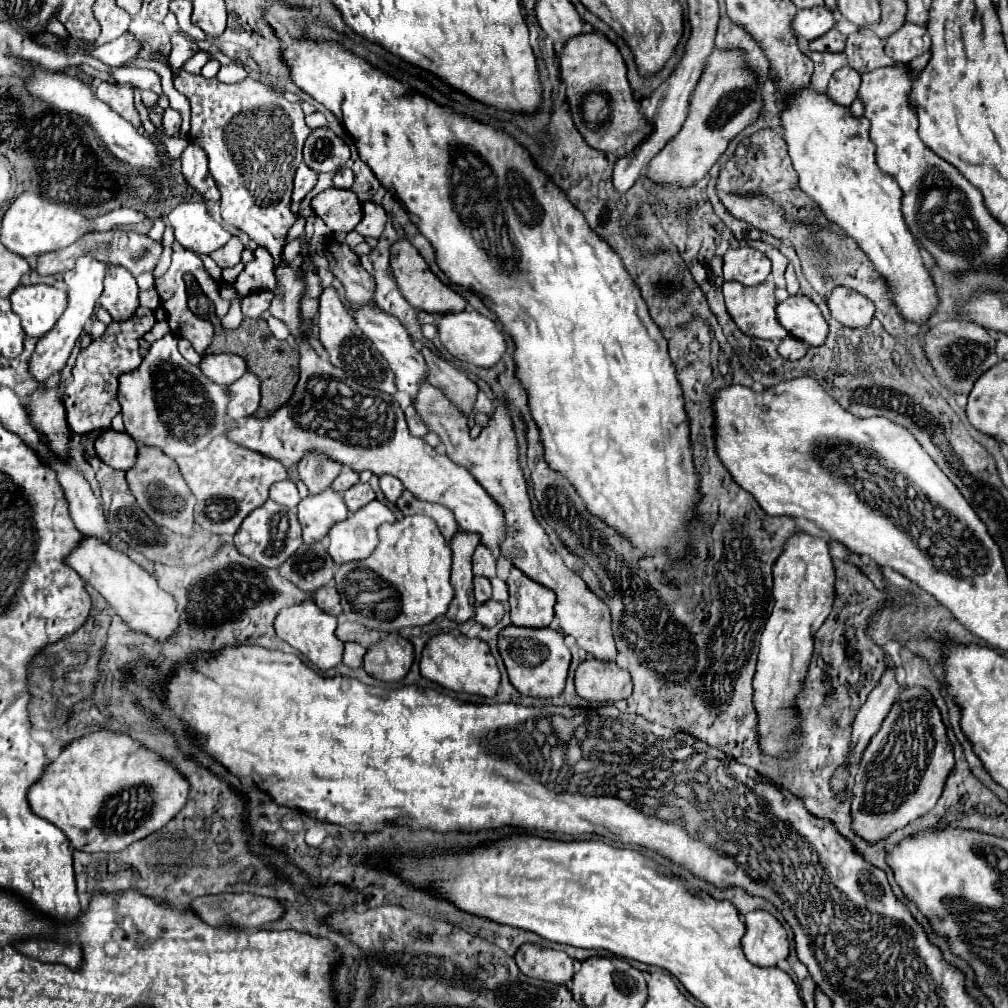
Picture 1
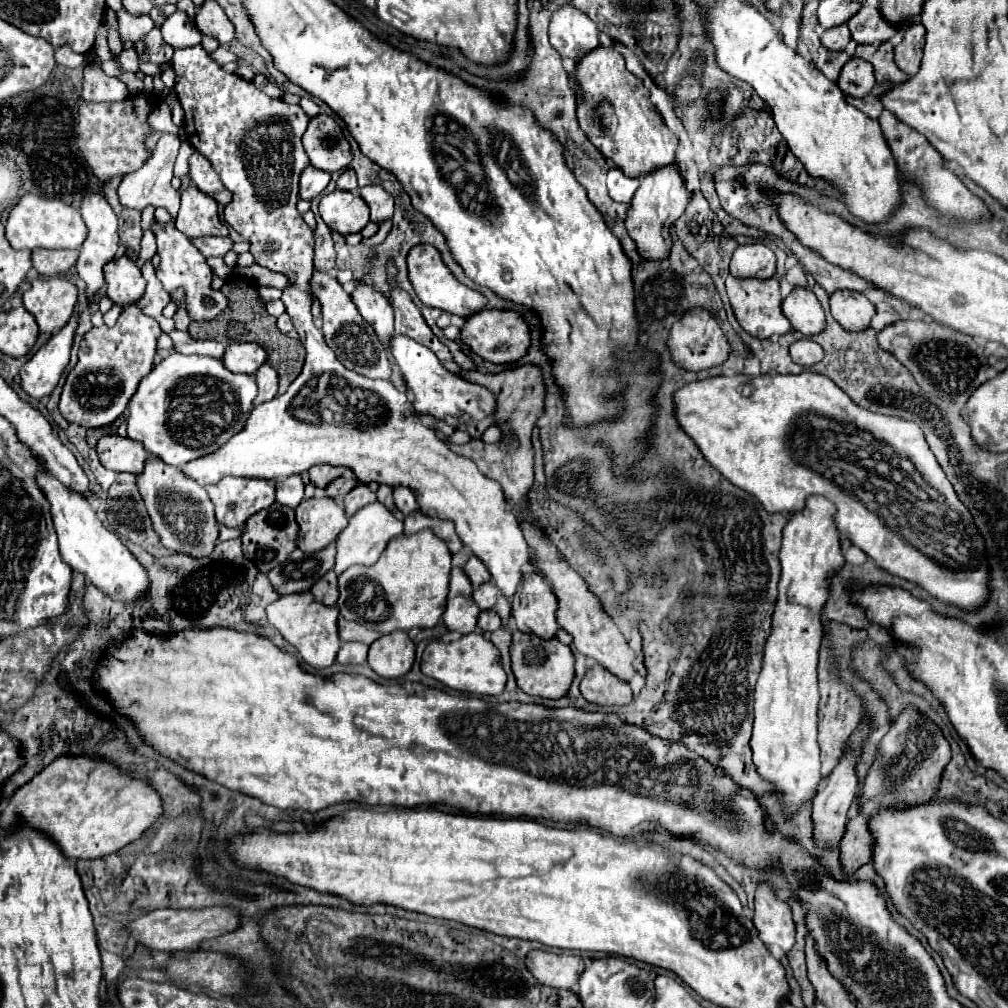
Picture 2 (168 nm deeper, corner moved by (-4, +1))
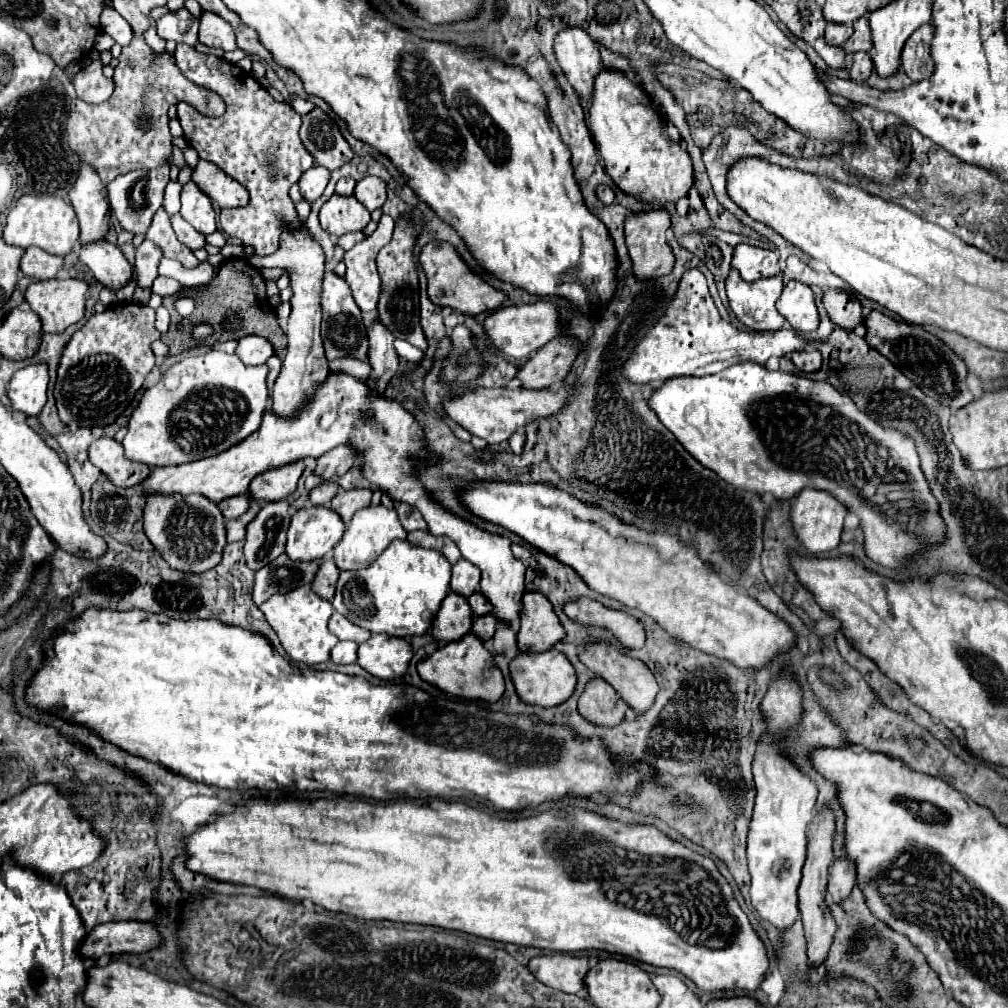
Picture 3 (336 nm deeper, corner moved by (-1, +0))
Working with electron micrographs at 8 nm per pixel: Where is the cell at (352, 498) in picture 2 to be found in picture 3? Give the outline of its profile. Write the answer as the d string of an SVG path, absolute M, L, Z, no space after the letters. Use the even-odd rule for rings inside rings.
M356 488L356 490L340 490L332 502L330 508L334 512L340 514L340 518L344 520L344 524L348 524L354 516L354 512L370 506L370 498L372 498L372 490L370 488Z

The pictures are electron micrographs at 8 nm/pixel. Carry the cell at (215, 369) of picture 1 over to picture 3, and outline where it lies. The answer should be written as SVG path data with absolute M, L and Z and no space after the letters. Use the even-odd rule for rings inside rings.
M246 336L238 342L236 354L244 364L260 366L274 354L274 350L272 344L268 340L262 340L260 336Z

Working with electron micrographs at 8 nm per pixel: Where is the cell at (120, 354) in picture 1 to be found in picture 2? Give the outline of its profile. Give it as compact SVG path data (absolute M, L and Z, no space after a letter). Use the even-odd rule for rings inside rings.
M137 305L123 309L113 327L101 325L87 331L79 345L79 361L69 371L63 385L59 411L69 423L81 427L103 427L113 423L129 405L129 399L137 391L137 383L153 369L153 357L157 351L157 337L161 335L159 323L141 313Z

